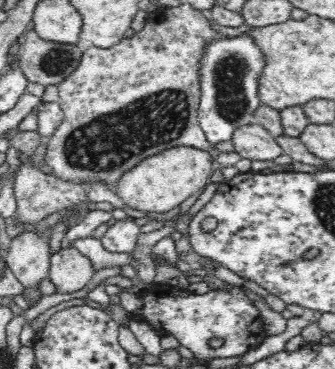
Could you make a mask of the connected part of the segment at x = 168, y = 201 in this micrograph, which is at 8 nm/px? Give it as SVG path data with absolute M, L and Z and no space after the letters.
M172 146L140 160L136 166L126 170L114 182L114 190L124 204L136 210L142 210L145 213L168 212L198 190L204 190L211 182L212 173L212 156L208 151L193 146Z

